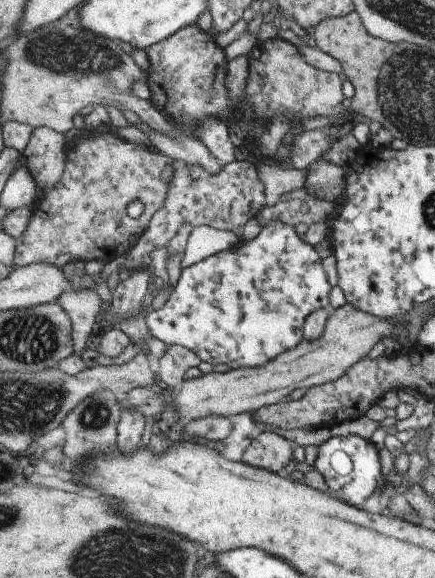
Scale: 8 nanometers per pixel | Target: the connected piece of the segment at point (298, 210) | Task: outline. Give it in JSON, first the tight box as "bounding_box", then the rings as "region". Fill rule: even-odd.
{"bounding_box":[256,198,335,227],"region":[[[299,198],[299,200],[280,202],[273,207],[264,208],[256,218],[262,227],[271,221],[282,221],[292,226],[303,223],[309,227],[316,223],[325,223],[327,216],[331,216],[335,209],[334,205],[316,198],[307,198],[307,200]]]}

